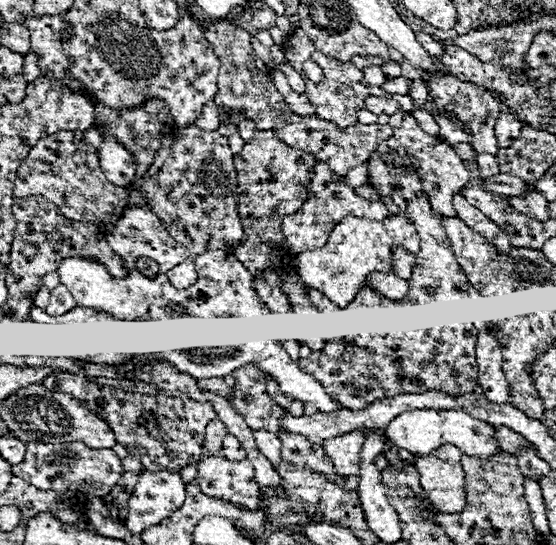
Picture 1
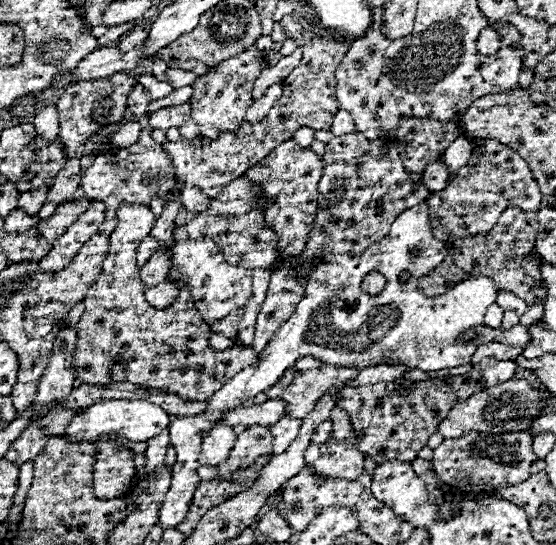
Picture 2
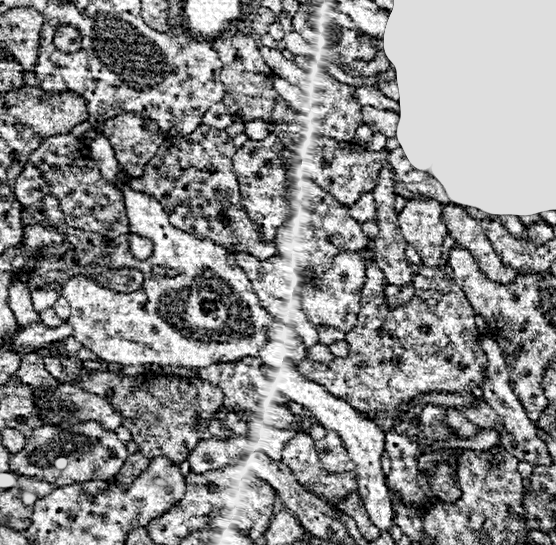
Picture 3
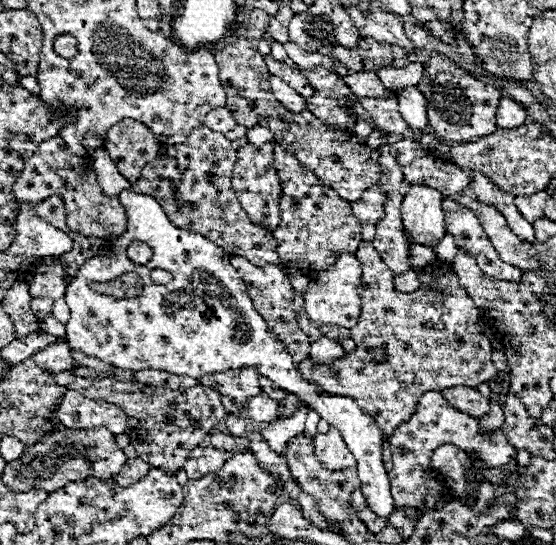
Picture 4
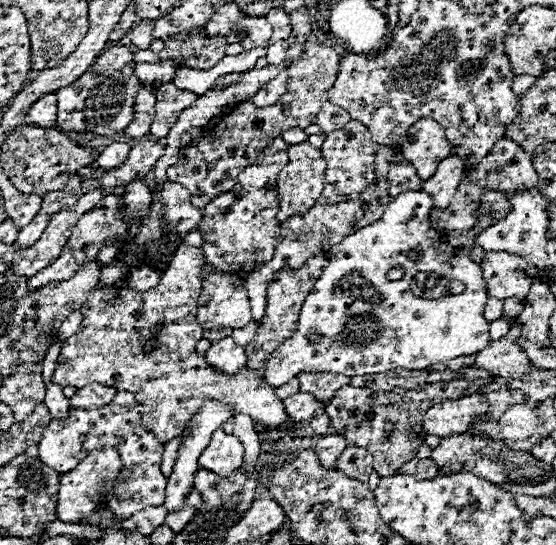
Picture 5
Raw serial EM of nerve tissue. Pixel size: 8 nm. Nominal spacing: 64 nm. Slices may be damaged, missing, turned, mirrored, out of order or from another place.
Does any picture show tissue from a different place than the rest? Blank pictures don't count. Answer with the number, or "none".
none

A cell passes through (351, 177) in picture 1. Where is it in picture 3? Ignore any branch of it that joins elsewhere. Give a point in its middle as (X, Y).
(364, 211)

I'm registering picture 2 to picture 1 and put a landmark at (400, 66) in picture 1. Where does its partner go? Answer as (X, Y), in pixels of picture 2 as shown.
(155, 71)

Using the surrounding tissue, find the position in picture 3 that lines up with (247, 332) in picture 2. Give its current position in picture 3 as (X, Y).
(306, 337)

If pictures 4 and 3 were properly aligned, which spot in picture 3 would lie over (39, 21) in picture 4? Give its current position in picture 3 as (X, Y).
(40, 15)

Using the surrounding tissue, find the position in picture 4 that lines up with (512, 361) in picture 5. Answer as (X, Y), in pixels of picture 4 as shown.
(43, 361)

